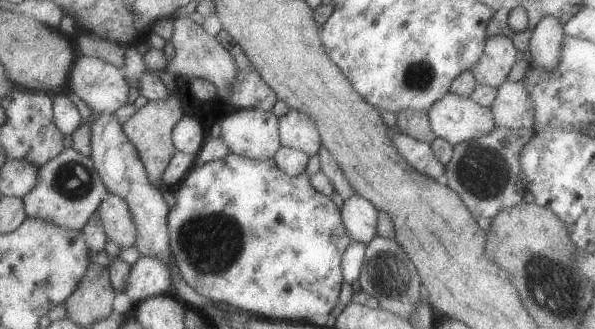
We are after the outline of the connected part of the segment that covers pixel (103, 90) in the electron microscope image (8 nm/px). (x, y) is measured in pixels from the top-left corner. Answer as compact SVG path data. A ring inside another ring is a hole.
M78 53L68 83L70 89L88 105L93 113L113 114L126 103L130 103L130 83L124 76L124 70L100 58L91 58Z

